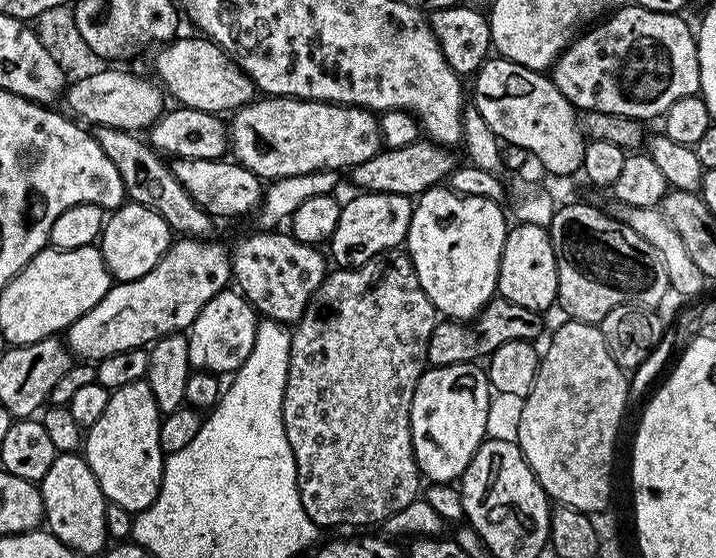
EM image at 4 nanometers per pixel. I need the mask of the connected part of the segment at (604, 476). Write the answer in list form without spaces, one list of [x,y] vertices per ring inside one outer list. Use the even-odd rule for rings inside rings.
[[[568,320],[553,334],[550,350],[540,358],[540,369],[528,396],[523,397],[520,421],[514,439],[534,470],[536,480],[548,495],[549,501],[577,508],[579,512],[605,511],[612,496],[612,455],[616,452],[616,435],[620,419],[630,397],[630,380],[625,369],[614,362],[599,327],[581,320]]]

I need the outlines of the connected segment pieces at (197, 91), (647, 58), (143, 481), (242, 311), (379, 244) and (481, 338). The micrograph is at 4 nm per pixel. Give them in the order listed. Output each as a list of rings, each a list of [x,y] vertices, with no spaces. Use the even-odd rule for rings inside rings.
[[[177,38],[163,45],[155,53],[157,54],[155,75],[166,89],[167,95],[171,99],[173,96],[176,99],[173,101],[177,105],[217,114],[235,113],[237,108],[243,108],[244,105],[251,104],[257,99],[256,83],[218,45],[207,38],[199,39]]]
[[[621,6],[595,26],[581,31],[565,48],[550,69],[552,81],[577,110],[622,114],[641,122],[648,122],[651,116],[663,117],[664,111],[674,106],[678,98],[697,95],[700,90],[697,37],[693,29],[692,32],[688,29],[688,24],[682,17],[683,15],[675,12],[655,12],[639,6]]]
[[[147,379],[135,380],[121,388],[111,389],[106,410],[102,410],[102,418],[98,418],[98,422],[86,430],[82,455],[94,478],[98,478],[98,486],[103,490],[105,500],[124,507],[131,514],[144,512],[156,500],[156,490],[162,480],[166,459],[166,454],[160,449],[161,419],[158,402],[154,402],[154,390],[150,390]]]
[[[225,290],[214,294],[214,298],[210,298],[206,306],[202,306],[198,318],[194,318],[191,328],[186,332],[193,369],[217,374],[235,374],[242,362],[250,358],[250,350],[254,350],[257,323],[256,309],[239,291]]]
[[[381,192],[356,194],[349,204],[341,207],[338,226],[330,241],[332,256],[340,263],[337,265],[341,269],[356,268],[380,252],[399,249],[407,241],[413,207],[407,196]]]
[[[497,295],[487,306],[480,311],[480,315],[471,322],[461,322],[458,320],[441,319],[430,334],[430,346],[428,347],[428,364],[433,368],[438,366],[450,366],[451,364],[471,364],[481,358],[491,356],[502,342],[522,342],[523,340],[533,342],[538,338],[538,334],[544,329],[543,315],[530,310],[526,306],[518,306],[518,302],[510,302],[502,295]]]

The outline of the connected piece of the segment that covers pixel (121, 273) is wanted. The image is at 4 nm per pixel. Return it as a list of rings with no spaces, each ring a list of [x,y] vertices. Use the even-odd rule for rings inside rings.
[[[125,202],[105,219],[98,247],[113,281],[123,282],[150,274],[174,243],[174,233],[166,221],[154,210],[141,204]]]

